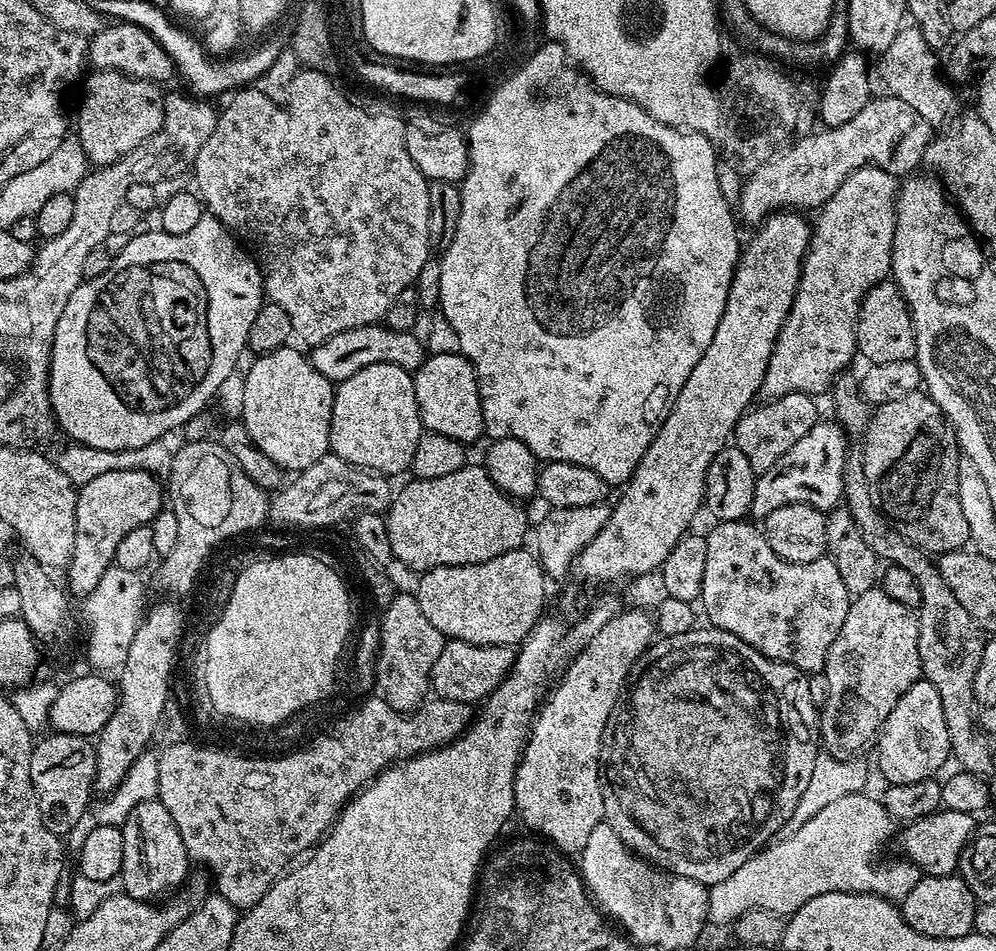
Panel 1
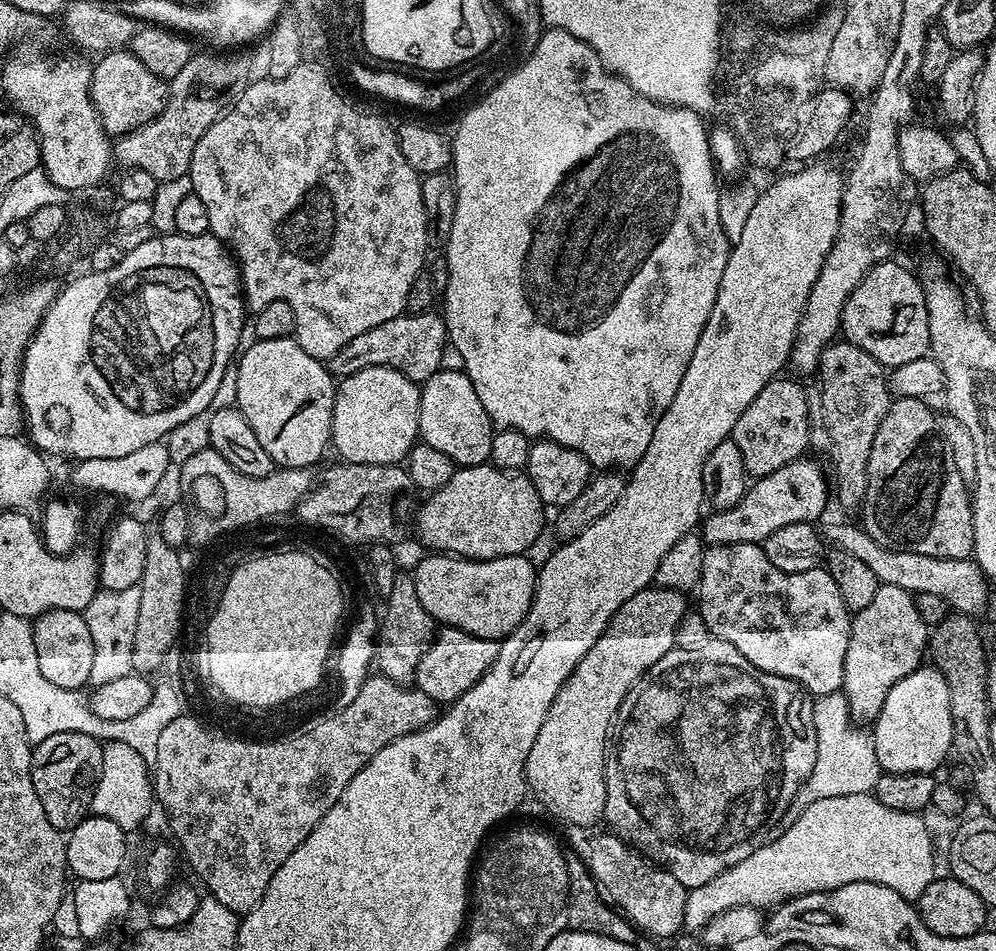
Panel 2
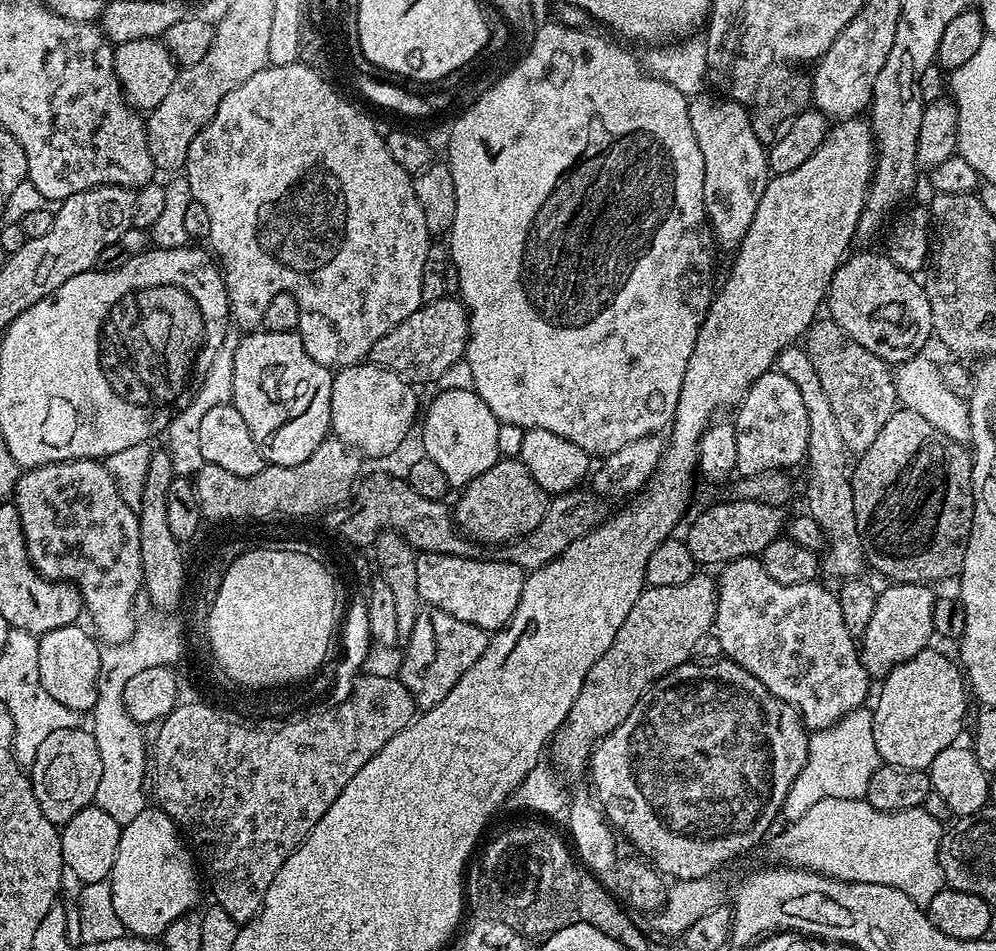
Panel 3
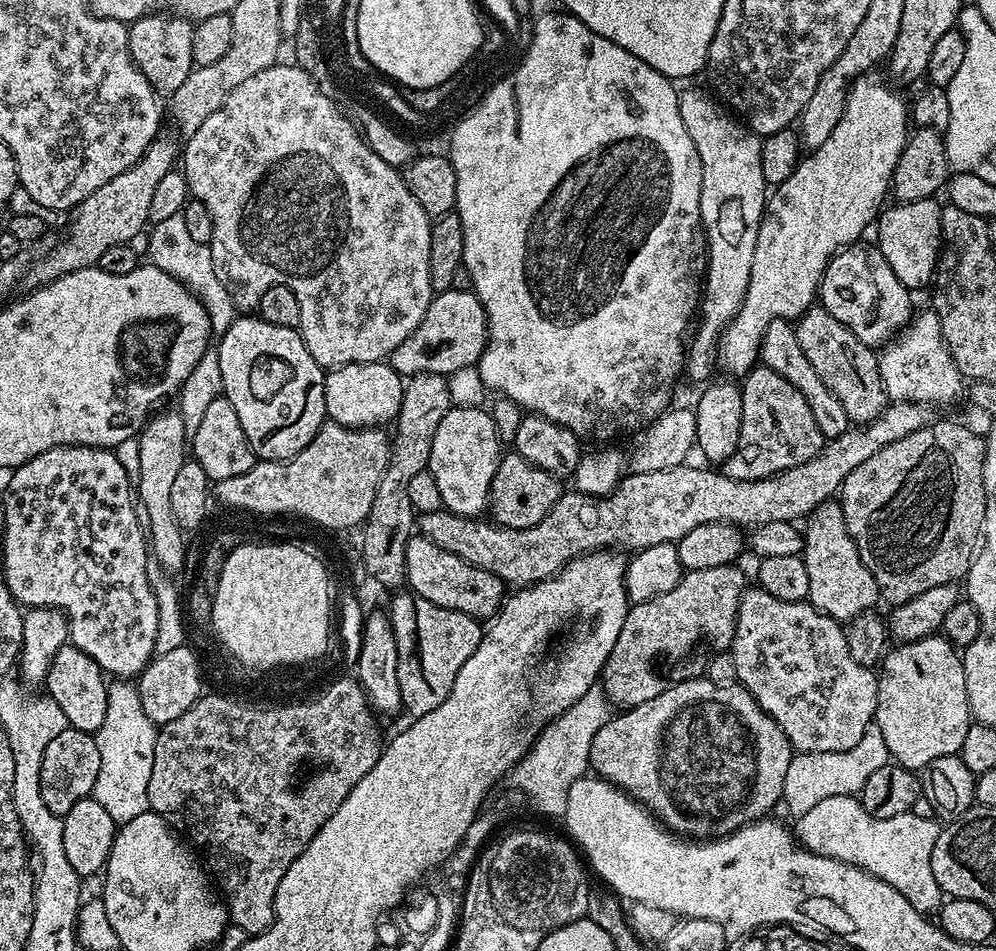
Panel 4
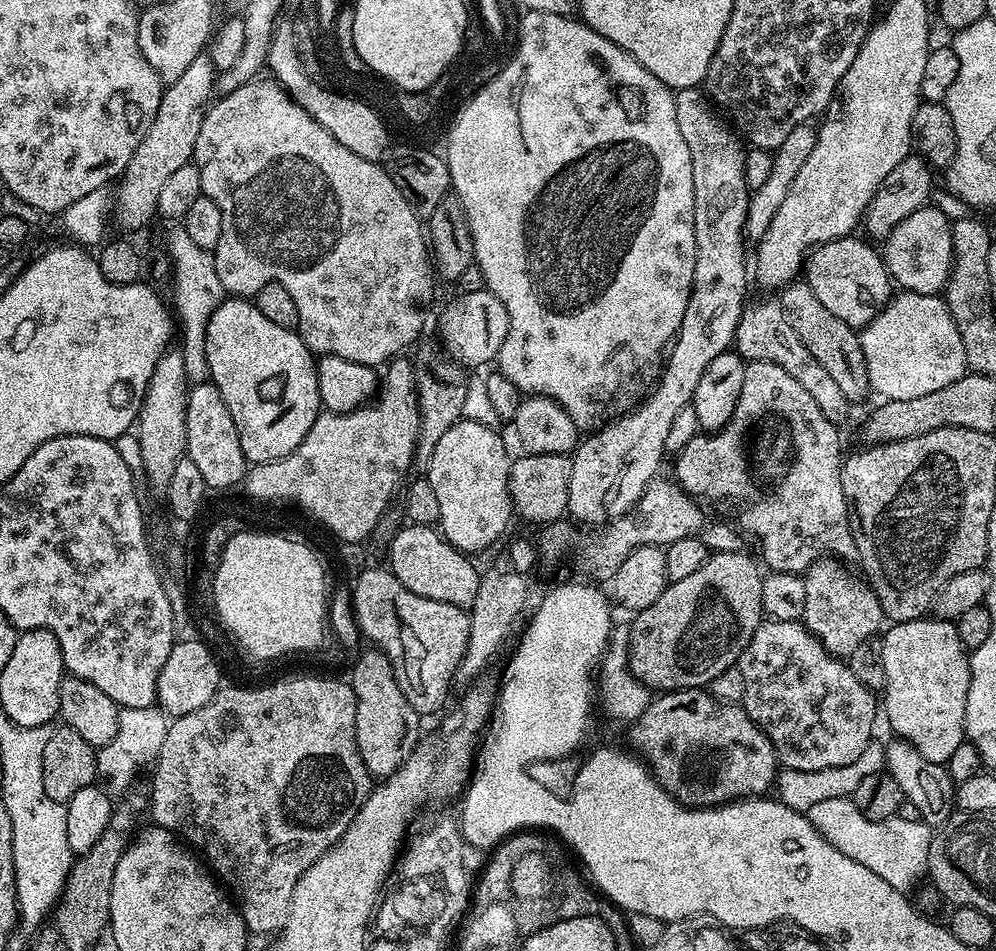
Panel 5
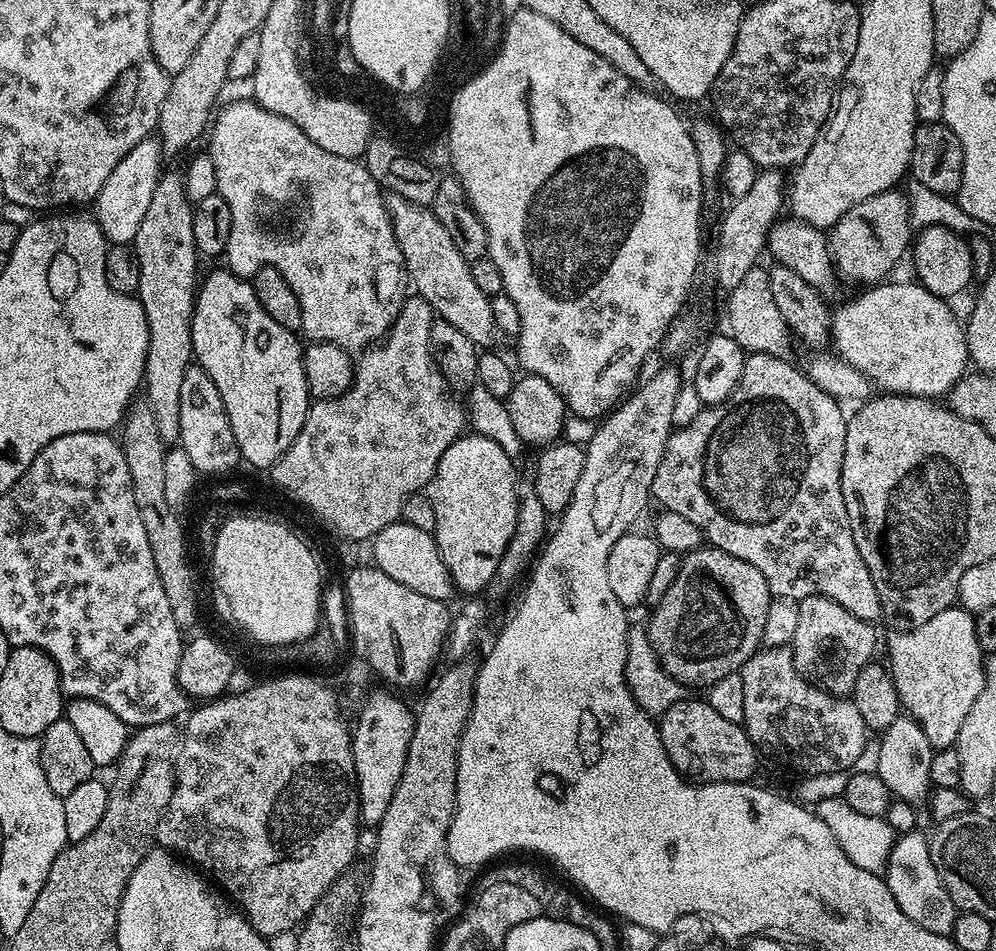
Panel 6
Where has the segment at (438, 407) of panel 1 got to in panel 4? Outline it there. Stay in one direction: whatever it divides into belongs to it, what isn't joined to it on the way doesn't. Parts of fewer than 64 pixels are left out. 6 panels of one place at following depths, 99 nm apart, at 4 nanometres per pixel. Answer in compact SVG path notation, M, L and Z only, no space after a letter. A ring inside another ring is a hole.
M453 406L446 418L438 422L426 471L434 478L438 494L442 494L442 502L447 511L476 518L487 509L488 491L494 482L494 474L501 459L502 445L492 421L491 411L483 407Z

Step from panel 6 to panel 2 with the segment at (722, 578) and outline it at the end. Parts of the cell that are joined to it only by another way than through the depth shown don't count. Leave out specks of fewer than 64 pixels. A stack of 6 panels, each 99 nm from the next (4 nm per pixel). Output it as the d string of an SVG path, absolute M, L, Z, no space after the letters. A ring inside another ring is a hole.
M649 586L641 590L638 594L634 594L634 598L627 600L627 602L612 615L612 620L608 623L608 631L601 634L598 638L598 642L594 642L594 646L590 646L590 650L586 650L586 658L582 658L578 662L578 666L572 671L570 678L566 678L562 690L558 690L558 694L546 714L546 722L542 722L542 726L538 730L538 738L534 738L534 747L530 749L530 758L526 758L526 770L524 771L527 791L531 793L531 795L532 792L536 795L537 802L540 803L554 819L561 820L564 824L573 824L576 828L588 828L596 819L599 821L601 817L603 817L604 807L606 806L606 778L604 777L604 769L606 767L606 753L610 748L610 740L608 744L608 731L610 731L611 728L613 731L614 721L620 715L620 708L624 704L626 694L639 682L641 676L644 675L644 671L650 666L654 666L654 662L658 662L658 658L662 658L662 654L666 654L671 648L677 647L676 631L680 625L680 619L690 608L690 604L687 604L684 600L687 600L685 593L675 592L669 588L659 586Z

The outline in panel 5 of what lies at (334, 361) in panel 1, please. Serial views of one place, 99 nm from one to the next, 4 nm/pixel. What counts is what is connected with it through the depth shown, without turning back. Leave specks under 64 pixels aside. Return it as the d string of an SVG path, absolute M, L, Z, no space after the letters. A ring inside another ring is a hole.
M487 290L466 292L457 297L457 300L452 300L445 306L444 313L440 316L439 343L451 359L469 369L476 368L479 364L491 365L502 342L506 342L510 328L506 306L502 306L502 302Z

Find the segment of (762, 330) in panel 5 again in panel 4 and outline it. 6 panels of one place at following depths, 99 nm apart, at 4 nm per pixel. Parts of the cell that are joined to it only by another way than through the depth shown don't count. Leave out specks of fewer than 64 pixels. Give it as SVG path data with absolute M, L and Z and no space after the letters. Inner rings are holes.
M789 321L770 322L760 343L758 360L763 367L774 370L774 374L782 374L782 378L789 380L798 390L798 394L802 394L802 398L806 398L806 406L810 406L810 414L814 414L814 422L818 422L818 430L825 438L840 436L848 431L850 421L842 402L838 402L838 398L834 394L830 394L826 382L822 382L822 378L818 378L814 366L806 358L806 353L802 351L802 345L799 344L796 337L795 327Z

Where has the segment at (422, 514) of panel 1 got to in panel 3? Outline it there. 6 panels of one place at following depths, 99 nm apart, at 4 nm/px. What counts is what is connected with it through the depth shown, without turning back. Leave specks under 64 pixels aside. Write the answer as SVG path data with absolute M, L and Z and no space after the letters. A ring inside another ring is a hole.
M518 458L497 460L494 466L490 466L490 470L486 470L486 474L478 474L478 478L474 478L469 484L464 485L459 496L460 501L454 504L457 525L465 536L475 540L480 546L484 546L484 544L507 546L512 541L519 540L521 536L530 535L542 522L550 499L548 493L542 490L542 486L538 486L538 482L534 482L534 478L530 478L530 470L526 470L526 466Z

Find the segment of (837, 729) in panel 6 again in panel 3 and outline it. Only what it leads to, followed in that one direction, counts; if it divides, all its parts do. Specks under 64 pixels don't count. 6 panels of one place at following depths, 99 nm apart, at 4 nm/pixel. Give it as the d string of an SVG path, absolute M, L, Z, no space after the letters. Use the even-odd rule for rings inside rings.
M755 556L731 560L719 569L716 586L714 637L722 644L723 655L742 670L754 674L762 686L799 712L809 730L830 728L856 708L863 708L870 677L860 661L857 641L842 622L842 606L835 591L811 580L798 586L782 586L766 574L766 566Z

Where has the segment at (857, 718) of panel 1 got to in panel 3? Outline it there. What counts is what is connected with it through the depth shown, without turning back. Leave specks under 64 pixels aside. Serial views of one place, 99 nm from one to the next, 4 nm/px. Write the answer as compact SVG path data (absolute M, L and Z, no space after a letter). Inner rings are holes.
M889 583L887 587L877 595L870 626L866 626L866 634L858 640L860 661L872 678L887 676L902 662L925 651L931 645L928 643L934 640L932 627L937 593L932 593L928 584Z

